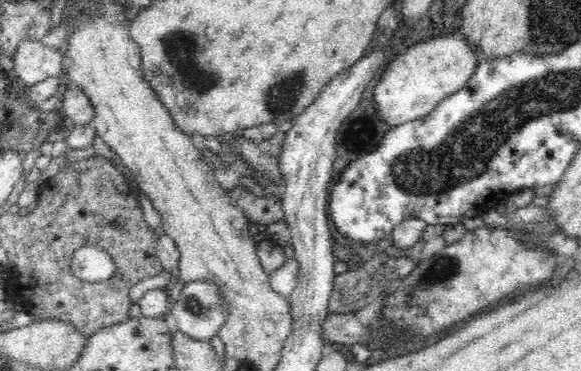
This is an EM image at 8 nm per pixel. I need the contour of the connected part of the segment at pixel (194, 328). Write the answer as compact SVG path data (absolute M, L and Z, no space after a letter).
M207 279L184 283L178 300L171 305L169 312L172 312L178 329L197 341L209 341L217 336L227 318L227 307L221 303L219 287Z

